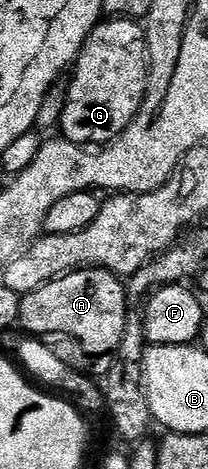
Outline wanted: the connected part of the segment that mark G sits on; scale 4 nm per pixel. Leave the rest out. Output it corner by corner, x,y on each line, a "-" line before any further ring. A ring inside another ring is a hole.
133,18
102,19
91,30
89,37
85,39
85,44
71,69
67,110
63,110
63,118
59,125
60,135
73,144
82,146
108,146
112,144
125,133
127,126
131,126
131,122
139,114
148,89
149,44
145,40
144,27

